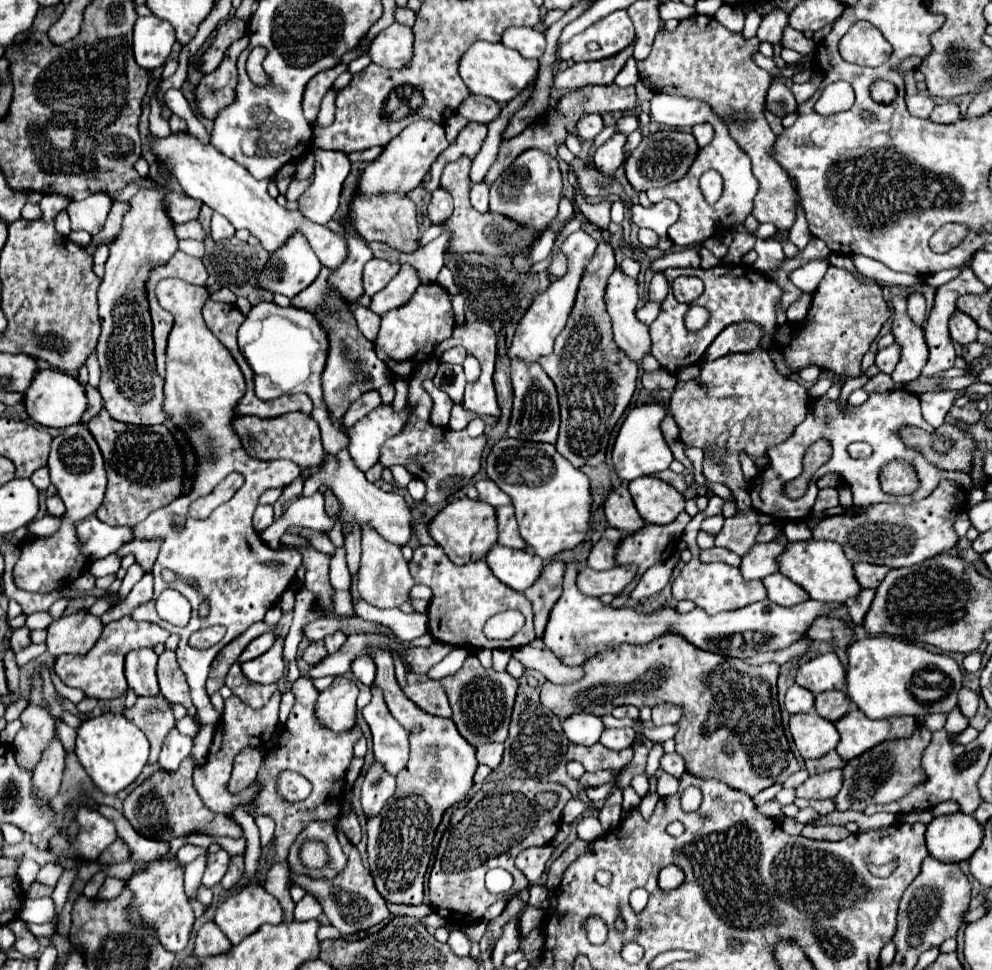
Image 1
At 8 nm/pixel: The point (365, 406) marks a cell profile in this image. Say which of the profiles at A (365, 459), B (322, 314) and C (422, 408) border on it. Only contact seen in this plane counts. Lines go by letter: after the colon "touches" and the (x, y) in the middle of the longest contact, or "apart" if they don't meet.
A: touches (366, 414)
B: touches (357, 399)
C: apart

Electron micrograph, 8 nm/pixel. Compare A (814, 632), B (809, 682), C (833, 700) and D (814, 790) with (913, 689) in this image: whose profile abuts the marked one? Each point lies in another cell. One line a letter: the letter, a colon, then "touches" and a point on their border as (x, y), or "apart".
A: touches (847, 655)
B: touches (845, 679)
C: touches (847, 697)
D: apart

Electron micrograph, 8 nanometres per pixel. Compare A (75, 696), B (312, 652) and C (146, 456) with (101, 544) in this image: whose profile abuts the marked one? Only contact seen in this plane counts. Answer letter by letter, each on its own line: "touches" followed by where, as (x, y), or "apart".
A: apart
B: apart
C: touches (110, 524)

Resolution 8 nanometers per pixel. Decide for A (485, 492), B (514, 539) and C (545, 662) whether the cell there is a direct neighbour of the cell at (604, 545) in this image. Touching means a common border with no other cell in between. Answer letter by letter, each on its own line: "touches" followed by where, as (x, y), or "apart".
A: apart
B: apart
C: apart

